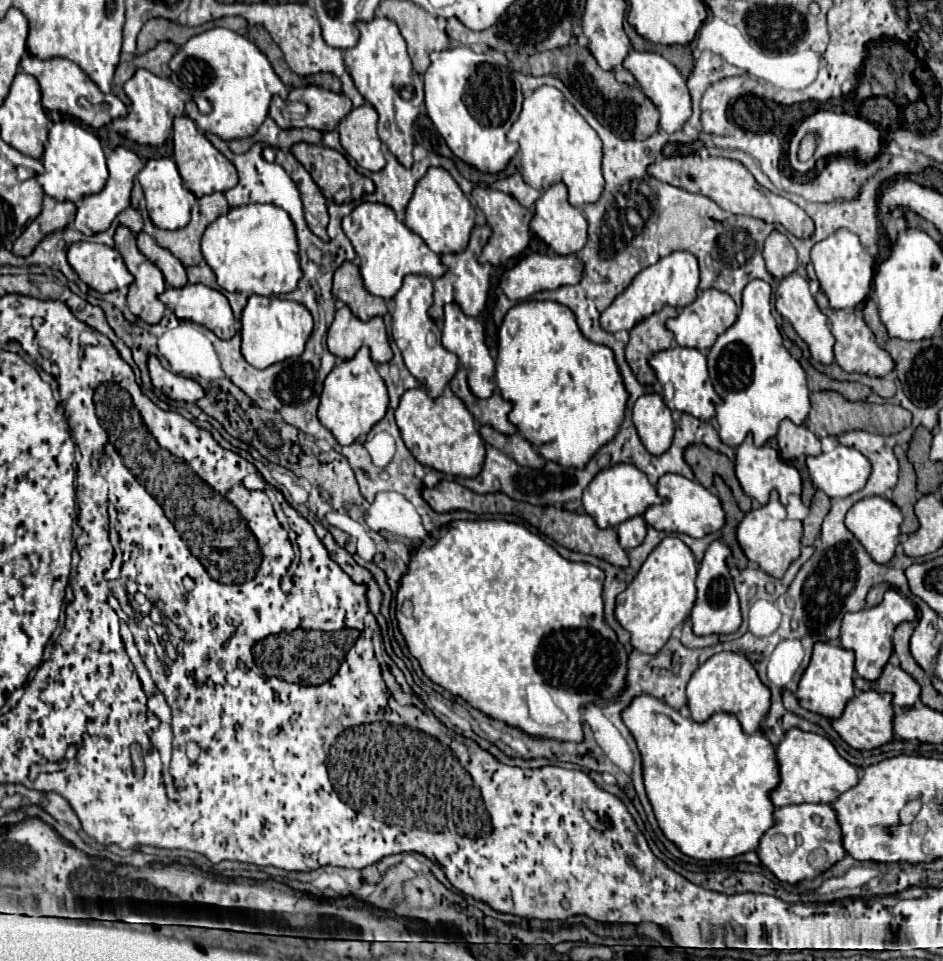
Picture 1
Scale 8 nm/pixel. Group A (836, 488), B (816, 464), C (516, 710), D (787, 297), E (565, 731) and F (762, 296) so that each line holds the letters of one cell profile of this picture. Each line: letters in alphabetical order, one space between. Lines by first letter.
A B
C E
D
F

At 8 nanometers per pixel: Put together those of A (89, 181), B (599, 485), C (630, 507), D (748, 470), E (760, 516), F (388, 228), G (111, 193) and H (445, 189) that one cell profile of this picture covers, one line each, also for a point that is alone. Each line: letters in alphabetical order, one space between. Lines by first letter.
A
B C
D
E
F
G
H

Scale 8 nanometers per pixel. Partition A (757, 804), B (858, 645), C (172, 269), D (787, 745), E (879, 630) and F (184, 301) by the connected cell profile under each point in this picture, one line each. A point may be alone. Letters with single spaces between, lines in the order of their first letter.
A
B E
C
D
F

